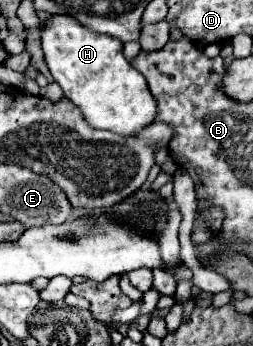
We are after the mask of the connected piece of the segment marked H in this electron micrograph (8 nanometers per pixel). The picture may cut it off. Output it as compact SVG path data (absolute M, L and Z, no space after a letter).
M51 16L41 34L41 42L43 42L43 52L45 52L45 62L53 80L63 88L65 98L69 98L83 112L83 118L89 122L89 126L97 130L111 130L121 136L131 136L131 134L139 134L139 130L155 122L157 102L153 94L149 92L149 86L143 74L139 74L125 60L123 42L119 42L117 38L99 34L99 32L87 30L71 16Z

